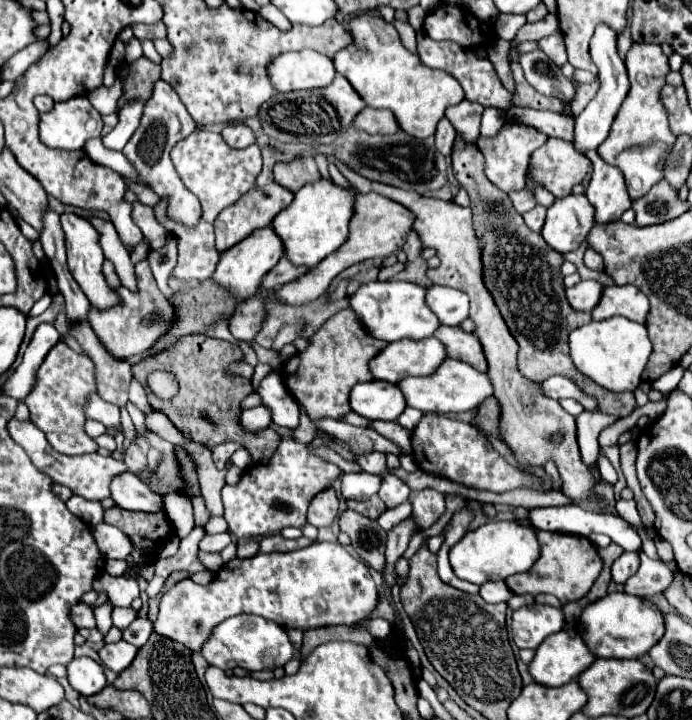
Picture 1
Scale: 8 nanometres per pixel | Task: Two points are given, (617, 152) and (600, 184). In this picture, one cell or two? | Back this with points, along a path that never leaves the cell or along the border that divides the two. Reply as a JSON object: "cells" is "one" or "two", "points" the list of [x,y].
{"cells":"two","points":[[597,151],[599,153],[599,156],[607,164],[610,164],[611,166],[618,168],[623,173],[624,181],[632,201]]}

